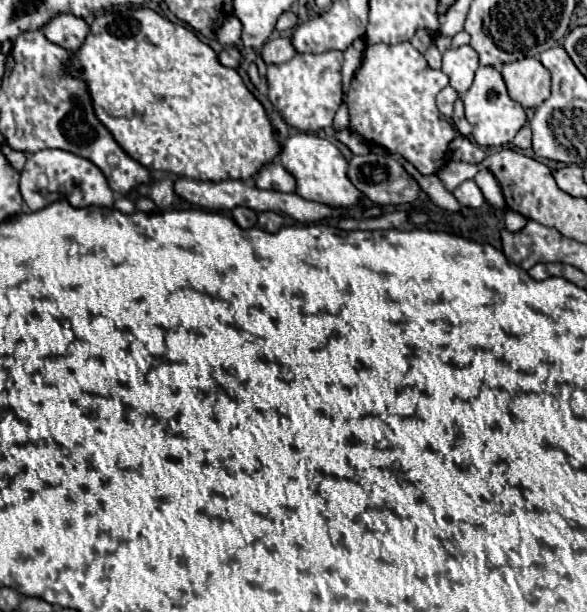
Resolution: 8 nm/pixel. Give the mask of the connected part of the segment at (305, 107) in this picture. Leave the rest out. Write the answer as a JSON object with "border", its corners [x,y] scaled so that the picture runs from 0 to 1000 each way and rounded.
{"border":[[[557,82],[550,88],[503,88],[486,105],[455,108],[458,163],[465,176],[492,206],[513,216],[543,216],[564,209],[567,190],[584,170],[581,111],[584,111],[581,82]]]}

